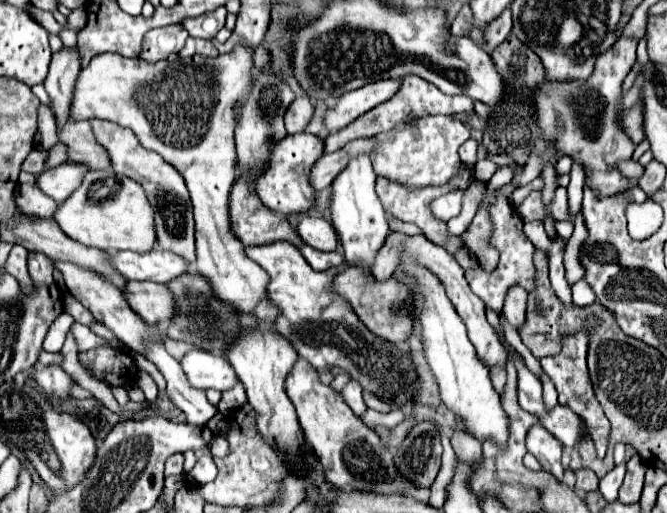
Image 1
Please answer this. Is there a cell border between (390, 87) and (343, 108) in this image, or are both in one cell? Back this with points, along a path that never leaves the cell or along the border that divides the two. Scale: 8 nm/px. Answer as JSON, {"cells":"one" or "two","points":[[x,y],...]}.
{"cells":"one","points":[[354,100]]}

